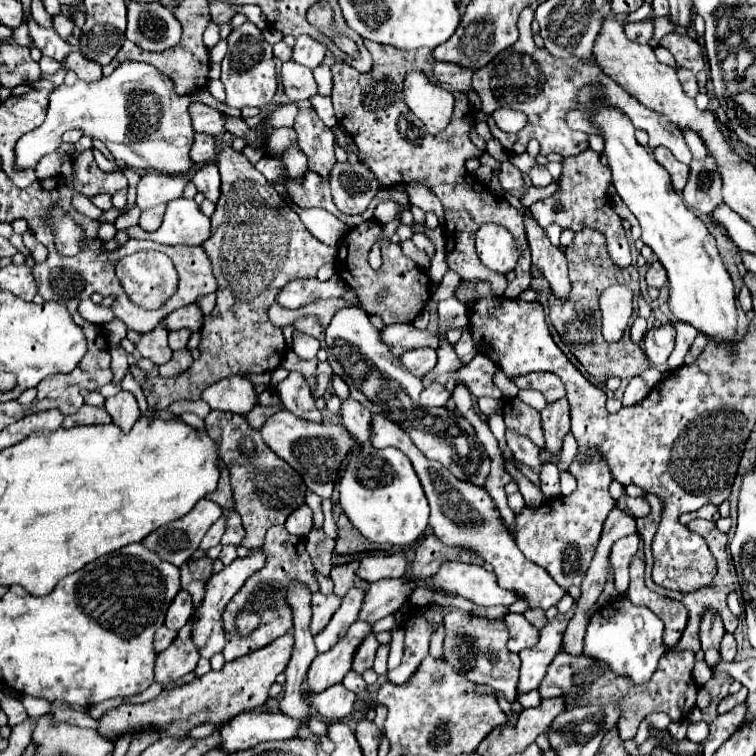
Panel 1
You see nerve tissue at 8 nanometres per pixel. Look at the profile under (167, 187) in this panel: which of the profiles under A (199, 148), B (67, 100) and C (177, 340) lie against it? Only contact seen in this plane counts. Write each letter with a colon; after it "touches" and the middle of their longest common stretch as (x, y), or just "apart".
A: apart
B: touches (165, 173)
C: apart

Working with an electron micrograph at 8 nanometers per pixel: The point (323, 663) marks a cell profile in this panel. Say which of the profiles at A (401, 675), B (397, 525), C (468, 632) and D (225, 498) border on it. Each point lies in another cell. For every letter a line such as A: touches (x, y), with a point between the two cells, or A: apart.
A: apart
B: apart
C: apart
D: apart

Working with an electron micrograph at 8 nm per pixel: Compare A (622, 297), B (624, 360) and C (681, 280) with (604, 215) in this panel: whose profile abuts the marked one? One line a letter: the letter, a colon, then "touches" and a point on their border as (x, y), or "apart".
A: apart
B: touches (606, 245)
C: touches (610, 173)

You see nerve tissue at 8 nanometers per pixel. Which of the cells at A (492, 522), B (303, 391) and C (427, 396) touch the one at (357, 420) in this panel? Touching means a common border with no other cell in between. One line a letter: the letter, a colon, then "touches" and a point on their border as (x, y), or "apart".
A: touches (369, 429)
B: apart
C: apart

